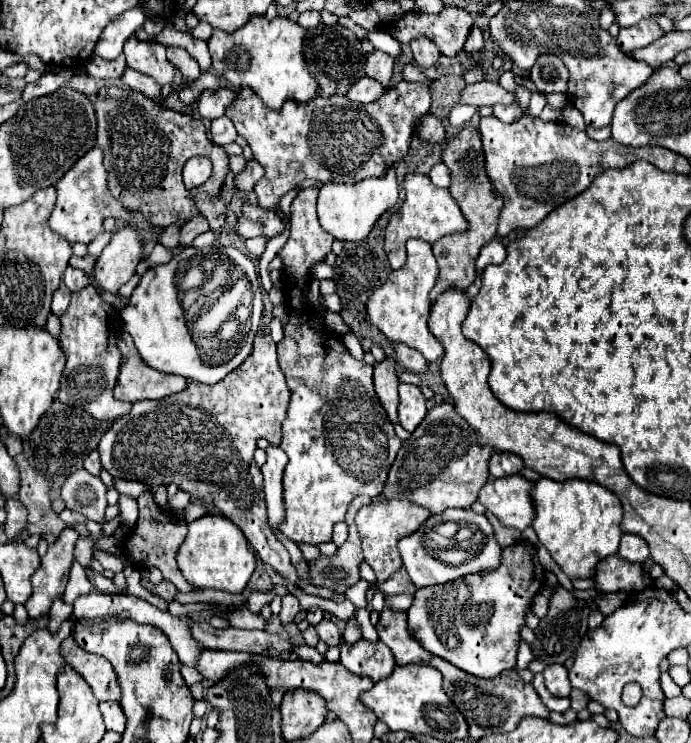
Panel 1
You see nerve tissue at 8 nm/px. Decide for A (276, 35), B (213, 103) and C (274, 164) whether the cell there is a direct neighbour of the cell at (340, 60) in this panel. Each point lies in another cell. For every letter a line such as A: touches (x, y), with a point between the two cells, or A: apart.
A: touches (308, 66)
B: apart
C: touches (332, 94)

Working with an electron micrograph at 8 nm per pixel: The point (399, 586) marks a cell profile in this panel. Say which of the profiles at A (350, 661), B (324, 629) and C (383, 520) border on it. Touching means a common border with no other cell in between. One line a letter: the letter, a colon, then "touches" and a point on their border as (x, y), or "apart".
A: apart
B: apart
C: touches (390, 576)

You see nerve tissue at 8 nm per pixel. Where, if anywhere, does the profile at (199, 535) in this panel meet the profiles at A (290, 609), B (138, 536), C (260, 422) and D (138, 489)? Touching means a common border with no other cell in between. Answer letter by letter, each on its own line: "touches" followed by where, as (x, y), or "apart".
A: apart
B: touches (177, 561)
C: touches (241, 532)
D: apart

